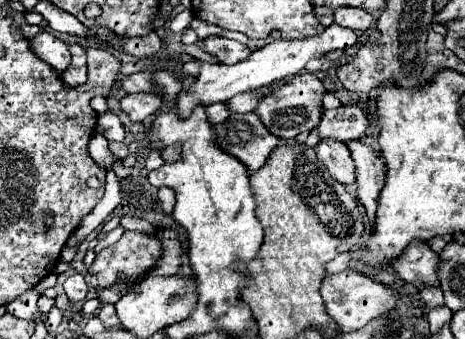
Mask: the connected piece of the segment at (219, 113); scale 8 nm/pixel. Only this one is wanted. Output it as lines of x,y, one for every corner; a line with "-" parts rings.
219,102
219,104
215,104
215,106
209,106
209,108
205,110
205,114
207,114
207,122
211,122
211,124
219,124
219,122
227,120
227,116
229,116
231,112
229,112
227,104

